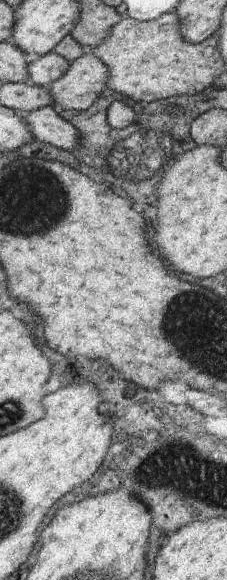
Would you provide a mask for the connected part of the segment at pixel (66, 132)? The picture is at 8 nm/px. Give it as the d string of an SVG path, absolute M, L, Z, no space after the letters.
M44 107L23 114L23 118L36 140L77 153L80 147L80 131L70 121L60 117L56 110L55 107Z

